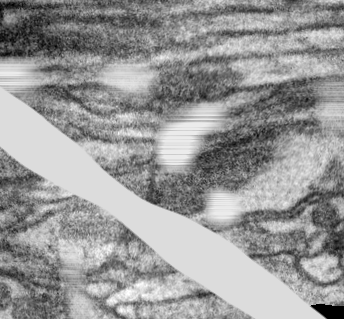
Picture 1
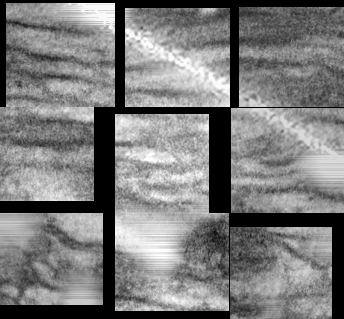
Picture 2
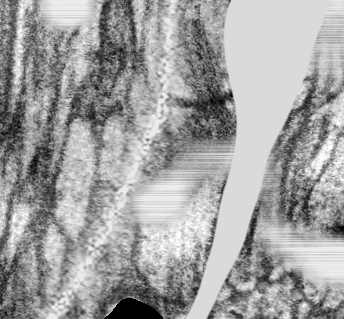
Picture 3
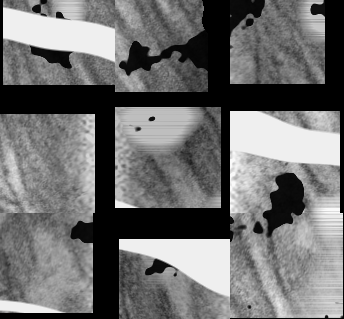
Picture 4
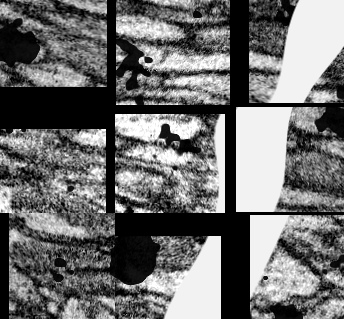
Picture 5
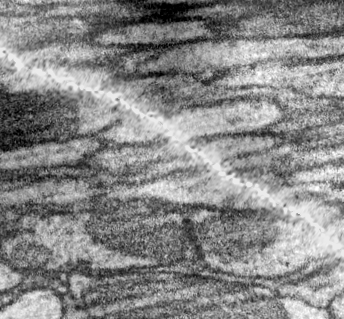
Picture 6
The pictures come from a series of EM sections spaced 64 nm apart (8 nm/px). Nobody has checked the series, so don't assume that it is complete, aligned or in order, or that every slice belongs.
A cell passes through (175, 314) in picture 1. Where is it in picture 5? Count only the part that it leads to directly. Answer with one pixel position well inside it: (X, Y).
(80, 316)

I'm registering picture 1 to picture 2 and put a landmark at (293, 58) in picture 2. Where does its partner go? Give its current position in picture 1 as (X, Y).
(72, 11)

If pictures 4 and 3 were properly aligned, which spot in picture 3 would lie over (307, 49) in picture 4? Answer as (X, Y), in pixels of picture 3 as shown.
(149, 26)

